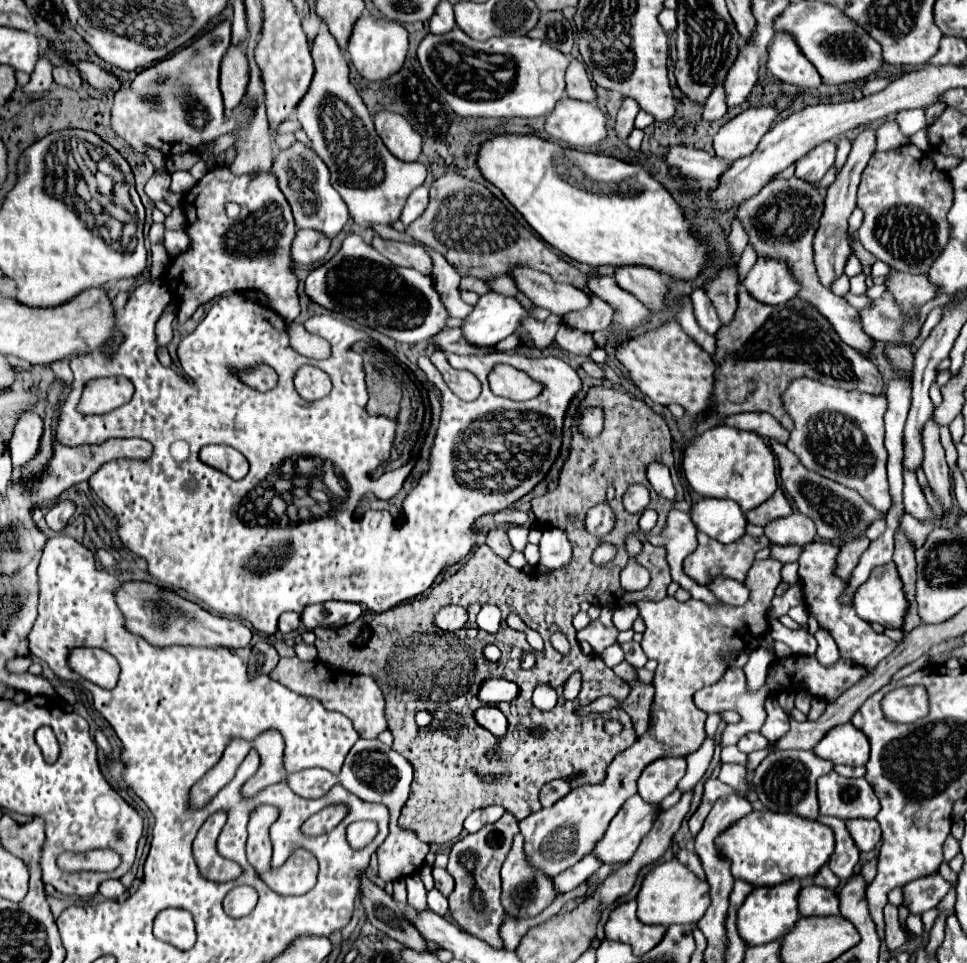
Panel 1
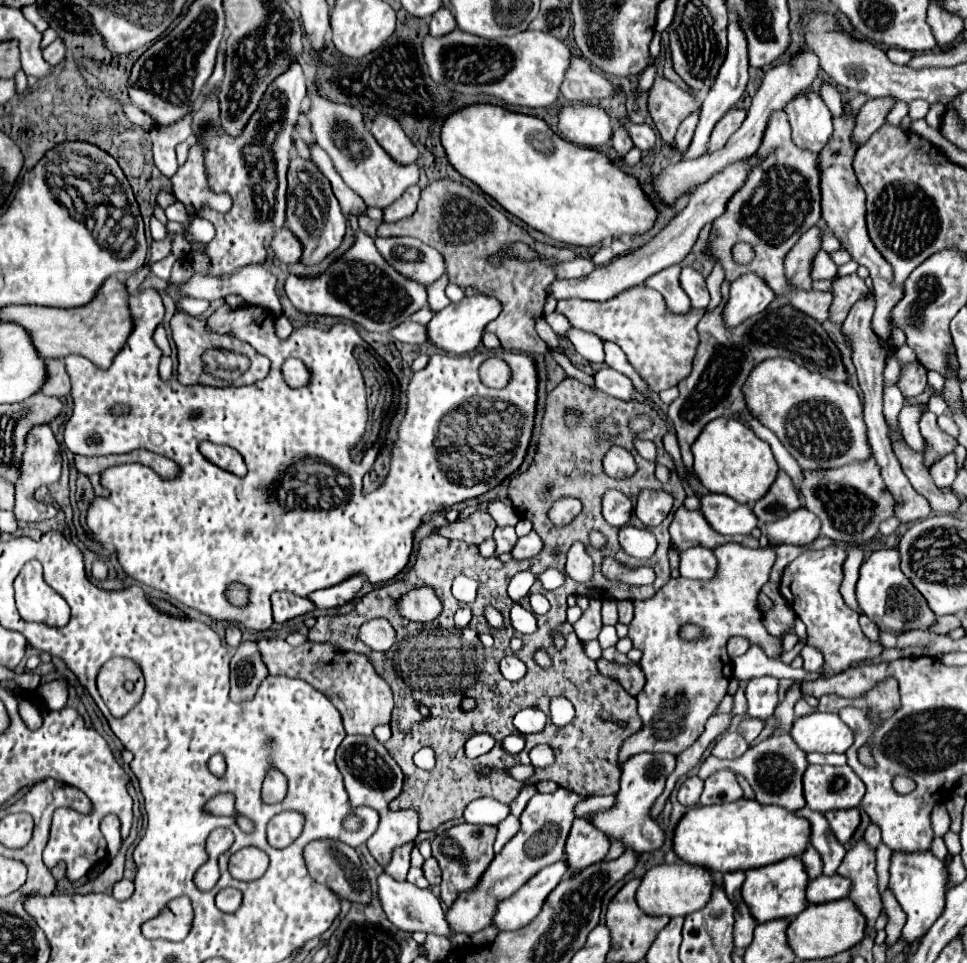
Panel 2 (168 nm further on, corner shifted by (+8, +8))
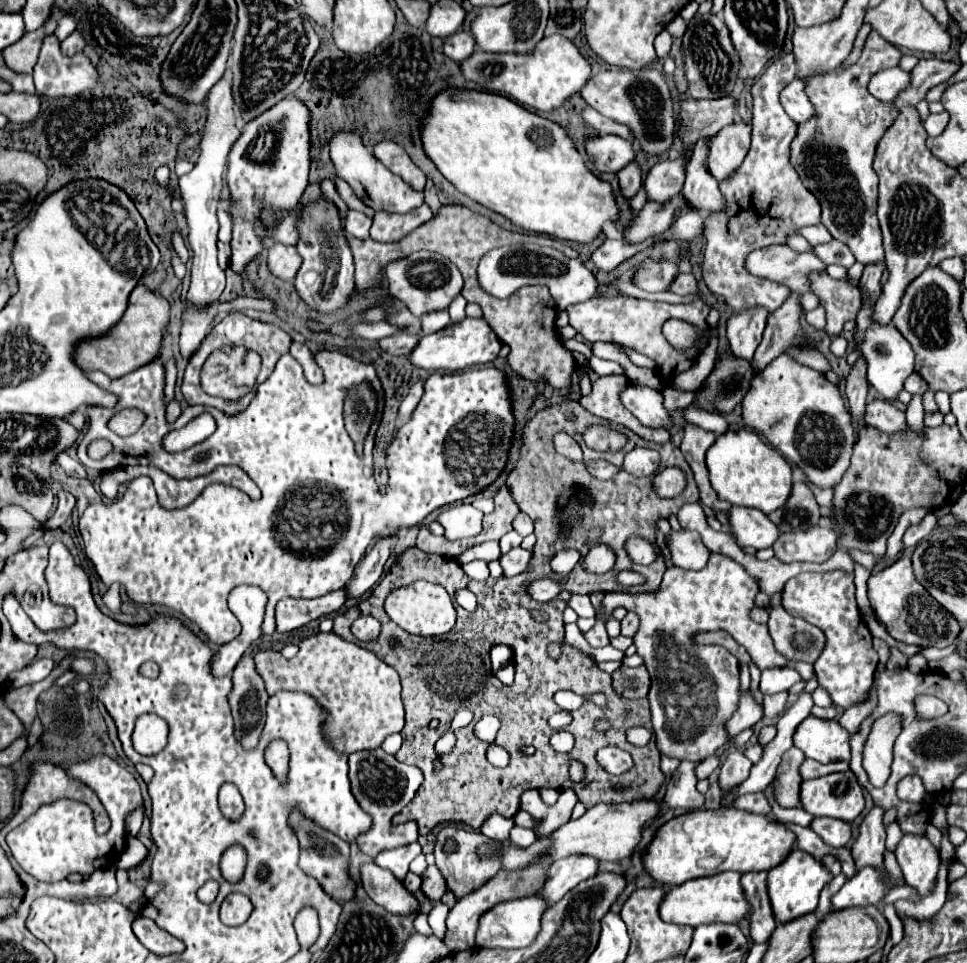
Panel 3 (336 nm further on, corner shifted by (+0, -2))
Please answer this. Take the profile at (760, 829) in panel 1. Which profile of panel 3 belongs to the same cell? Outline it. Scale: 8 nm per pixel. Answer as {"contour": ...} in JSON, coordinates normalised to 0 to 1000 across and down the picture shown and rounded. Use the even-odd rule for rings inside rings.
{"contour":[[[761,839],[718,841],[685,856],[664,889],[666,903],[683,918],[703,920],[709,914],[738,910],[751,903],[778,906],[805,899],[819,883],[823,868],[794,847],[776,845]]]}

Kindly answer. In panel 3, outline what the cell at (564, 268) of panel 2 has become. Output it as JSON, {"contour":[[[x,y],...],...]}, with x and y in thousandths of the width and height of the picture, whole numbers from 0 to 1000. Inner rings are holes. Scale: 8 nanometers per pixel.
{"contour":[[[534,253],[507,260],[494,274],[494,293],[501,303],[513,309],[525,309],[544,295],[563,295],[569,299],[577,322],[585,322],[596,314],[612,309],[618,299],[614,285],[600,270],[587,268],[575,258],[563,258],[556,253]]]}

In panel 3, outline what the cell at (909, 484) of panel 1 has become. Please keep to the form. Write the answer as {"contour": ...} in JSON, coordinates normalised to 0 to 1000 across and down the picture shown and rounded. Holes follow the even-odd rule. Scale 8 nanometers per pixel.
{"contour":[[[879,285],[875,287],[877,293],[881,293],[887,301],[889,301],[889,312],[891,312],[891,320],[885,328],[885,343],[883,343],[883,363],[887,363],[891,368],[891,372],[896,374],[896,382],[898,382],[898,397],[914,411],[914,413],[925,413],[927,409],[933,405],[935,395],[945,386],[945,366],[939,357],[939,353],[927,343],[927,339],[920,336],[910,336],[904,332],[904,314],[898,305],[898,301],[889,299],[889,291],[881,289]]]}

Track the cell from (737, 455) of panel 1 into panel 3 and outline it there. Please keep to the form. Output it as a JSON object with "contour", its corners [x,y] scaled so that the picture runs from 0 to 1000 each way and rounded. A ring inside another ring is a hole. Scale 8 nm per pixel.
{"contour":[[[771,444],[743,453],[730,469],[730,484],[743,517],[757,525],[776,525],[796,534],[811,525],[819,511],[819,486],[813,476],[794,463],[782,449]]]}

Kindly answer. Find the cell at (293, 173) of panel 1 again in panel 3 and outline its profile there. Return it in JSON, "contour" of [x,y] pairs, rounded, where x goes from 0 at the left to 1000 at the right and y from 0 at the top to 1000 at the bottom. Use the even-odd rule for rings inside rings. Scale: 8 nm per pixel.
{"contour":[[[333,208],[314,218],[310,228],[308,262],[312,266],[312,276],[306,285],[306,303],[316,318],[337,326],[356,320],[366,303],[366,270],[352,237],[350,218],[343,210]]]}

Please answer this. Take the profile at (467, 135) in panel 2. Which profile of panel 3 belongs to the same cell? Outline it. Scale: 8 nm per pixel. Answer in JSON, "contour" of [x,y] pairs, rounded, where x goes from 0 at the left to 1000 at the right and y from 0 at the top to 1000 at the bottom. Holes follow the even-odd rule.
{"contour":[[[461,91],[451,100],[434,131],[436,154],[474,199],[519,222],[536,237],[604,253],[618,245],[625,231],[635,231],[639,226],[639,214],[631,191],[623,189],[606,174],[594,147],[575,127],[558,123],[519,98]]]}

